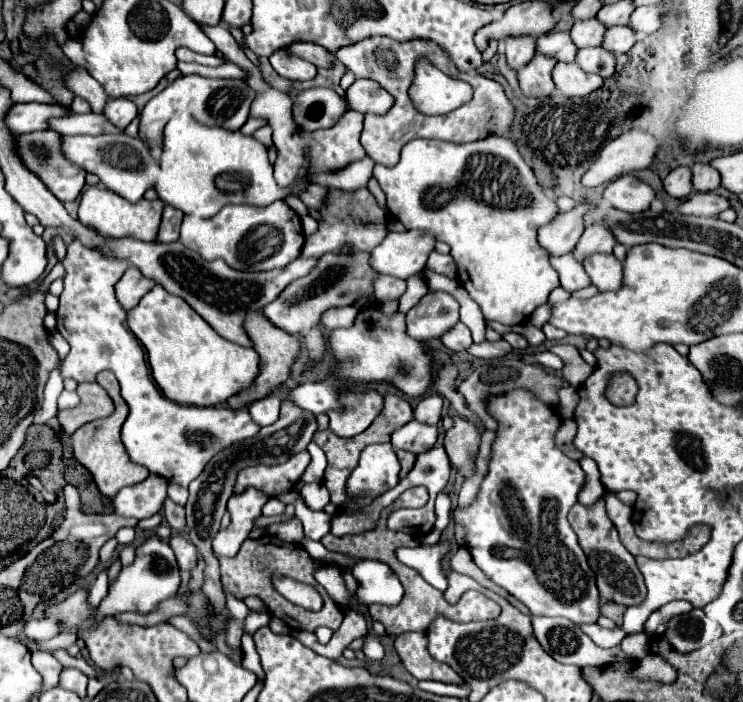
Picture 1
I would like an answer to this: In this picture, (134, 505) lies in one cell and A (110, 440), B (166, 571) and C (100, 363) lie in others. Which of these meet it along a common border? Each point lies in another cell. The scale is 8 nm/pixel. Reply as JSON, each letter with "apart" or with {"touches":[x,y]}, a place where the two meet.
{"A":{"touches":[131,485]},"B":"apart","C":{"touches":[159,475]}}

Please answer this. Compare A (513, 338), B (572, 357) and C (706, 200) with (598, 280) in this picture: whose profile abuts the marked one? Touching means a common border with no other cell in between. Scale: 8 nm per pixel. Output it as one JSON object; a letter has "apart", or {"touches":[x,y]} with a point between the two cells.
{"A":"apart","B":"apart","C":"apart"}

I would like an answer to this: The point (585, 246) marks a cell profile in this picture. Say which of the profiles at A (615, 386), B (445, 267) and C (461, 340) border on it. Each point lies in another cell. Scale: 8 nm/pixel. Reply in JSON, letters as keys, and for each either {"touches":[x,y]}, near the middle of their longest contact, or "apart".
{"A":"apart","B":"apart","C":"apart"}

